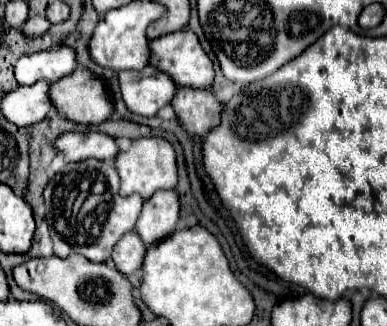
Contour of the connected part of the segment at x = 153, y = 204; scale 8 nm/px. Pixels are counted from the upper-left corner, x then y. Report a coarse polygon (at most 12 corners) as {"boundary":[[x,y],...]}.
{"boundary":[[156,192],[144,200],[136,234],[144,246],[174,232],[178,194]]}

